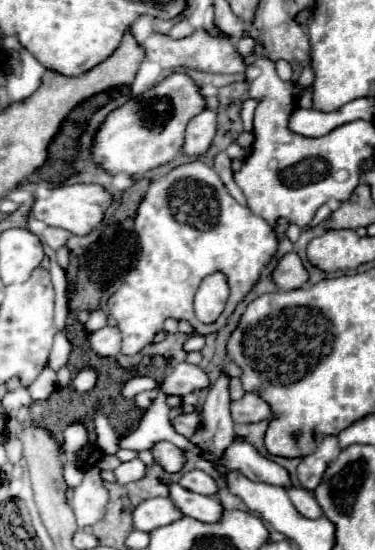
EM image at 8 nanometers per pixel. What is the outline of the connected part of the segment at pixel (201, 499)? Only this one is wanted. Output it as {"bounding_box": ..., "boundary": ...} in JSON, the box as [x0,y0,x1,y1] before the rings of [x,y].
{"bounding_box":[166,482,220,522],"boundary":[[[168,482],[166,484],[168,488],[168,496],[170,500],[186,514],[186,516],[192,516],[192,518],[198,518],[198,520],[204,520],[204,522],[212,522],[218,518],[218,510],[220,510],[220,504],[218,500],[210,498],[210,496],[200,496],[200,494],[194,494],[194,492],[188,492],[184,490],[180,484],[176,482]]]}

